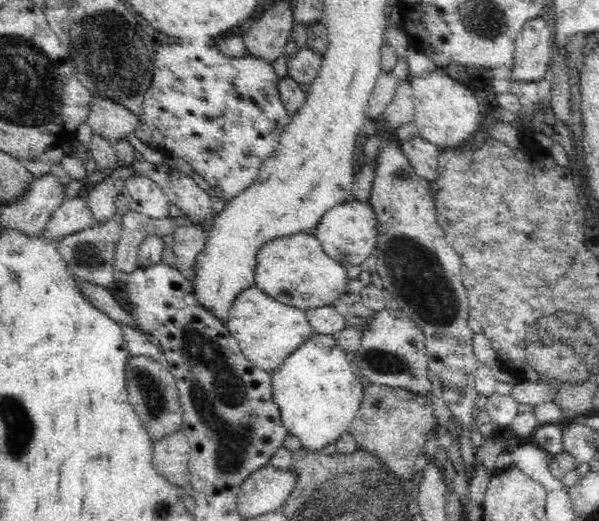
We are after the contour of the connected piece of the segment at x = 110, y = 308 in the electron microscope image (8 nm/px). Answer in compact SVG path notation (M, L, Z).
M77 279L78 287L82 291L82 295L86 297L98 310L107 314L112 320L115 320L119 325L125 324L130 328L140 330L138 323L134 321L134 317L116 301L116 298L108 291L107 287L94 284L90 281Z

